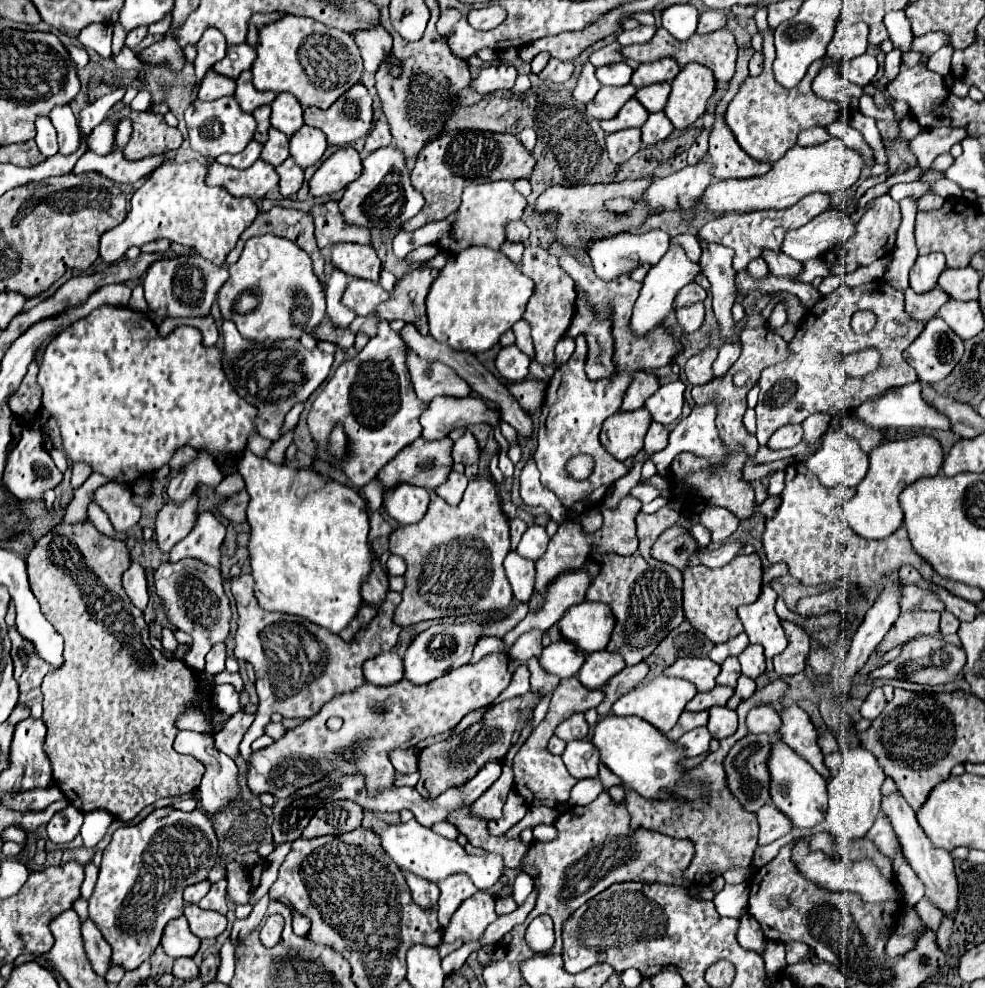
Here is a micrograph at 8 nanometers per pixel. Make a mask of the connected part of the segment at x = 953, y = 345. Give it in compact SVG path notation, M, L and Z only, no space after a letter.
M935 316L925 324L919 338L903 352L905 360L917 370L921 382L933 384L943 380L963 356L963 340Z

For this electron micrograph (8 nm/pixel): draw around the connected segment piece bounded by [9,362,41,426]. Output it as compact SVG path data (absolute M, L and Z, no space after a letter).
M37 362L29 364L29 372L23 378L19 390L11 396L9 406L13 414L27 426L37 416L41 406L41 390L37 386Z

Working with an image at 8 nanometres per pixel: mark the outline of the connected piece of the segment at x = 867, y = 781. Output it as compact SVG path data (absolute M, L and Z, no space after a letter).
M855 746L851 750L841 752L841 766L837 776L833 776L827 784L829 792L829 808L825 814L825 822L815 826L813 832L831 832L841 846L841 854L847 852L849 842L855 838L863 838L867 830L873 826L875 818L881 812L881 786L885 780L885 772L879 766L877 758L863 750L863 746Z

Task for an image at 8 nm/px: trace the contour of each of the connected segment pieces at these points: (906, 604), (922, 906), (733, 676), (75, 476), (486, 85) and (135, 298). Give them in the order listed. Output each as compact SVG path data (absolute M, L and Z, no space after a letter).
M917 586L903 588L899 606L901 606L901 612L919 612L919 610L943 612L945 610L945 604L937 598L937 594L933 594L929 590L921 590Z
M923 898L923 900L915 906L915 910L919 912L919 916L921 916L921 920L925 922L925 926L929 926L931 930L937 930L939 924L941 924L941 920L945 918L945 912L939 910L929 898Z
M731 656L721 664L721 674L717 676L717 684L719 686L735 686L737 678L741 674L741 666L739 666L739 658Z
M74 463L72 467L71 486L73 489L79 488L91 475L91 467L85 463Z
M501 64L501 66L487 66L481 70L481 74L477 76L477 80L471 82L471 86L479 92L479 94L491 94L491 92L499 92L499 90L511 90L515 86L517 80L517 70L515 66L509 64Z
M137 284L137 286L133 288L133 296L131 296L131 300L129 300L129 308L139 310L139 312L147 312L147 302L145 302L145 298L143 298L143 286L141 286L141 284Z

